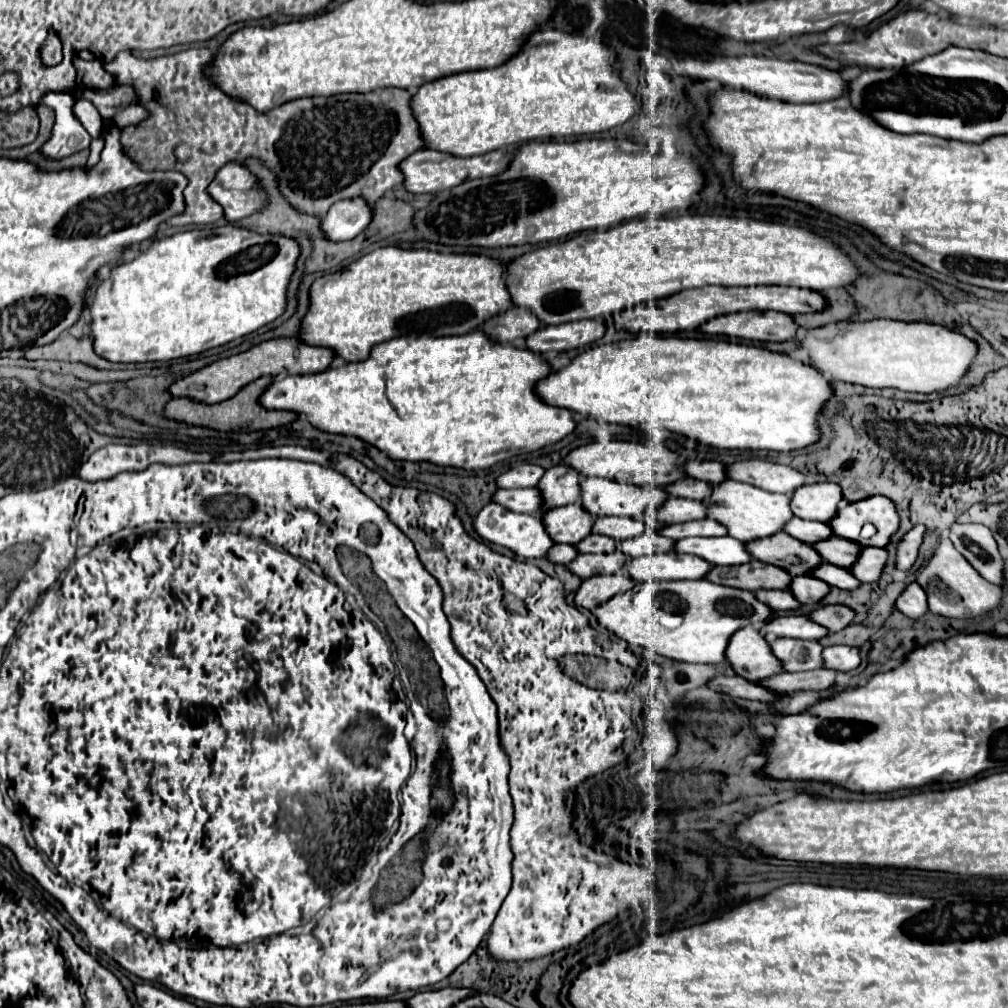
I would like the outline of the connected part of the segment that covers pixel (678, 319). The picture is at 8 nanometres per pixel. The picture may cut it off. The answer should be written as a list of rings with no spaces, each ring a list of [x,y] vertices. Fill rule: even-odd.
[[[705,285],[694,290],[678,292],[678,296],[662,298],[662,300],[652,300],[648,304],[638,304],[632,310],[622,310],[606,320],[614,324],[614,330],[622,332],[678,332],[678,330],[694,330],[706,320],[720,316],[720,314],[730,314],[730,312],[742,312],[742,310],[776,310],[784,314],[804,314],[804,312],[818,312],[826,306],[822,294],[810,292],[806,288],[796,288],[793,286],[780,285],[758,285],[727,287],[718,285]],[[804,302],[804,306],[802,306]],[[820,304],[820,306],[812,306]]]

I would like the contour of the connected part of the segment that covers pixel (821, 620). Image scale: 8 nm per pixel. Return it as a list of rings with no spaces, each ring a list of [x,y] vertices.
[[[842,604],[822,606],[818,610],[812,610],[808,616],[810,616],[810,620],[814,620],[816,624],[822,624],[830,632],[838,632],[854,620],[854,612]]]

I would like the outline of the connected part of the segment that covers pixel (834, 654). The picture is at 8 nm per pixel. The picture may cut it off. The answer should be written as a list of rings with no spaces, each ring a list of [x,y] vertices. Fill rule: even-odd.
[[[828,646],[822,652],[824,666],[828,670],[840,670],[840,672],[850,672],[860,666],[860,654],[858,648],[854,646]]]

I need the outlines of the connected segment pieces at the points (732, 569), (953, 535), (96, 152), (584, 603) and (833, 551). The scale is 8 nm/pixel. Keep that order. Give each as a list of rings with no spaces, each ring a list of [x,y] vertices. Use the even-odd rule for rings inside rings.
[[[758,560],[740,566],[714,566],[704,578],[714,584],[752,592],[760,588],[788,588],[790,584],[790,576],[784,568],[774,568]]]
[[[952,524],[948,538],[954,548],[978,570],[982,578],[992,584],[1002,584],[1002,558],[996,548],[992,532],[982,524]]]
[[[96,138],[96,140],[92,140],[92,144],[90,144],[90,156],[88,156],[88,162],[86,162],[86,168],[94,168],[96,166],[96,162],[98,162],[98,158],[100,158],[100,152],[102,152],[102,138]]]
[[[612,574],[612,576],[592,576],[582,580],[580,588],[576,590],[574,604],[578,608],[592,610],[594,606],[610,600],[612,596],[626,592],[634,586],[634,582],[624,574]]]
[[[830,536],[830,540],[820,540],[812,548],[822,556],[822,560],[842,568],[850,568],[860,552],[858,544],[852,544],[850,540],[840,540],[836,536]]]

